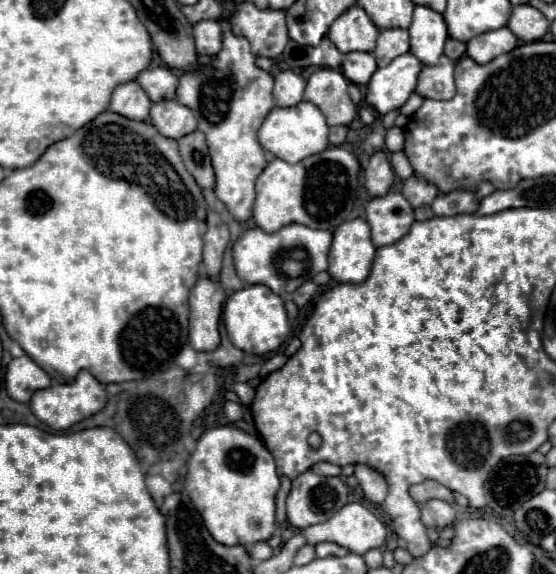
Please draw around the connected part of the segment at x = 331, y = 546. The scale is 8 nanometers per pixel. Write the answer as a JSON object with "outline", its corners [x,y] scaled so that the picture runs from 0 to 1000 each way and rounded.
{"outline":[[[574,946],[570,953],[567,953],[567,970],[617,970],[617,967],[624,967],[628,960],[624,956],[617,956],[617,953],[610,953],[610,949],[603,949],[603,946]]]}

